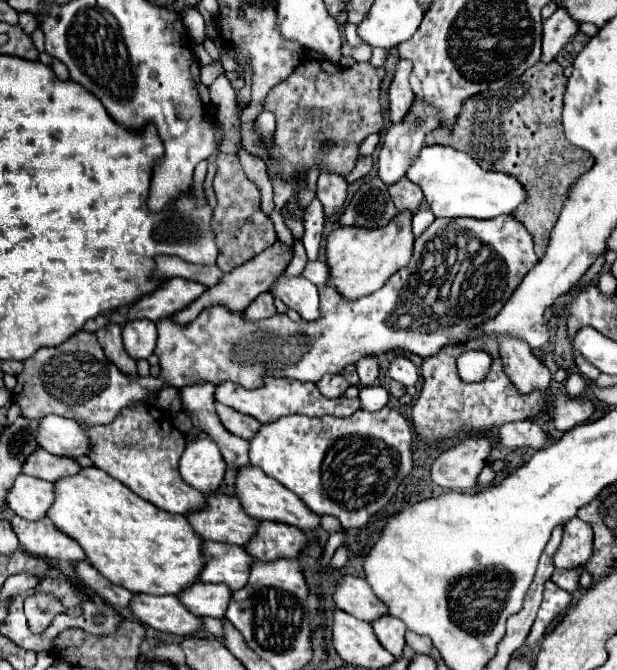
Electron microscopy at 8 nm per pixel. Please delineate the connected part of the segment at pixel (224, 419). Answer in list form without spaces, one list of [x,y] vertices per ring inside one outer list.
[[[216,404],[216,412],[220,416],[220,422],[228,428],[228,432],[232,432],[234,436],[238,438],[244,438],[244,440],[252,440],[254,434],[260,430],[260,422],[256,422],[252,416],[246,416],[246,414],[240,414],[236,410],[228,410],[228,406],[224,404]]]

